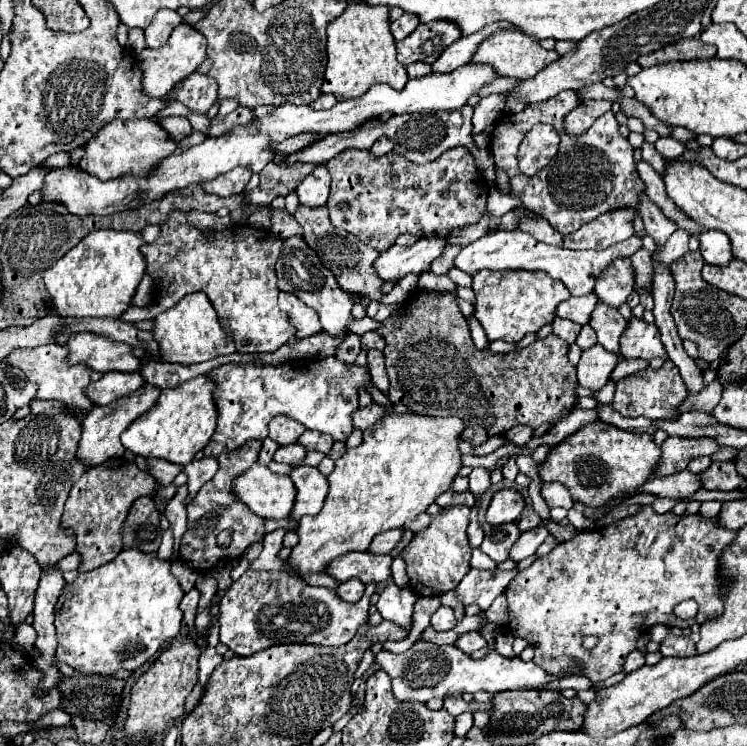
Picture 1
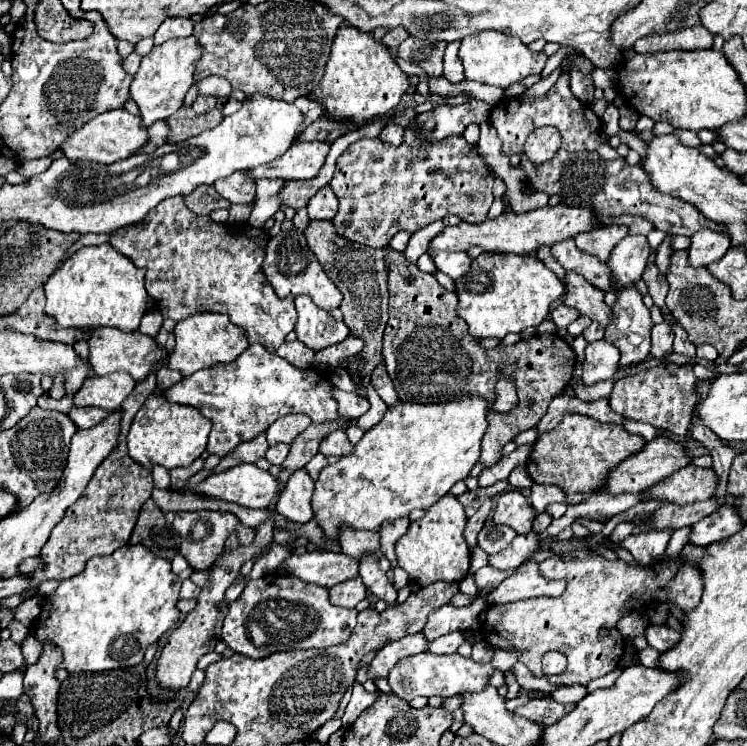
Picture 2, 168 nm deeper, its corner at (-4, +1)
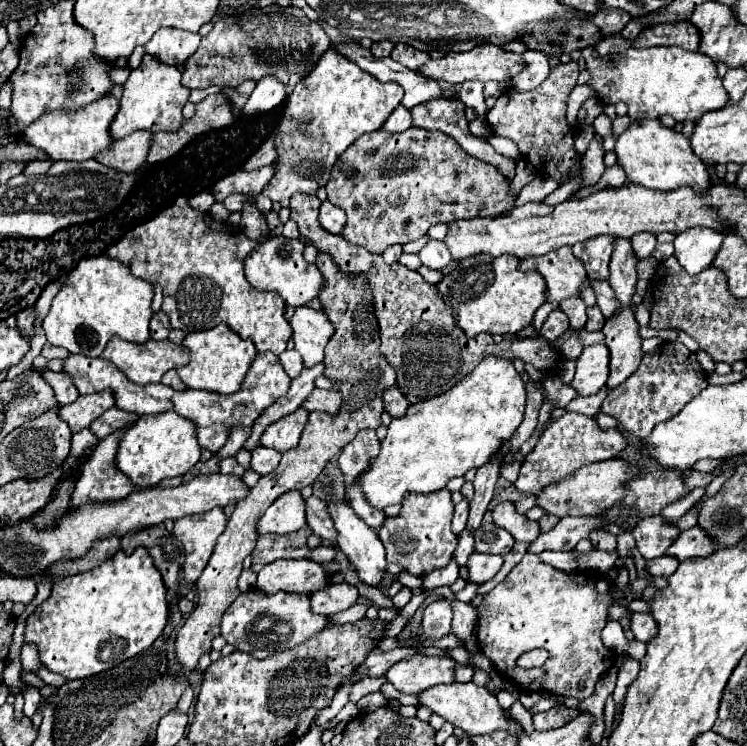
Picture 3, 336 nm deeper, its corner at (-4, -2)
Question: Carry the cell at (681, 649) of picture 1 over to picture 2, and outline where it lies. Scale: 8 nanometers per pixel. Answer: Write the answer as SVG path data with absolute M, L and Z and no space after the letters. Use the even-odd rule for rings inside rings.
M649 625L645 637L647 637L651 647L655 647L661 653L665 653L665 651L669 651L671 647L675 647L679 643L681 633L671 629L671 627L667 627L667 625Z

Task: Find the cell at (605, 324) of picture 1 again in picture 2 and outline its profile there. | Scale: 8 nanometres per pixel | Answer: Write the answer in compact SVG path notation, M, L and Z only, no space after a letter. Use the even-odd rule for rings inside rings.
M567 271L565 305L579 309L581 315L587 315L591 321L599 323L601 327L607 327L607 323L611 321L611 307L603 299L603 289L597 289L591 283L587 283L587 279L583 279L581 275Z

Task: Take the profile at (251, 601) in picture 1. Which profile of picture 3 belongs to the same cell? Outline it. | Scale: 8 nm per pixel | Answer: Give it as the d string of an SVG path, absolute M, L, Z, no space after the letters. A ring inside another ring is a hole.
M249 590L237 596L237 600L225 610L223 620L221 620L221 636L233 644L237 650L247 652L259 660L267 658L269 654L295 648L297 644L305 642L319 630L327 628L327 616L317 616L311 612L309 606L309 596L307 594L259 594L257 590ZM279 624L287 624L289 632L283 632L277 628ZM281 630L281 632L279 632Z

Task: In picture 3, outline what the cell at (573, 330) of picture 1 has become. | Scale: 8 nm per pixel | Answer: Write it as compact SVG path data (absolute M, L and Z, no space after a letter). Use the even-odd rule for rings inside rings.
M567 298L567 302L559 304L559 310L563 310L571 322L573 330L579 330L587 322L587 306L581 298Z

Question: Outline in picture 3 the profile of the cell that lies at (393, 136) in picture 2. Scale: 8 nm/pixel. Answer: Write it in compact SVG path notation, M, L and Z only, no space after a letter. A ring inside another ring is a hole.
M403 104L397 106L397 110L393 110L393 114L389 116L389 120L383 126L387 132L405 132L407 128L411 128L411 110L405 108Z

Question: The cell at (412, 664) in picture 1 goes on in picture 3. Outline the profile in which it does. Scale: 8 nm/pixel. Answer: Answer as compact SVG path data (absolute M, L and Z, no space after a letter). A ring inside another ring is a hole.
M411 656L399 660L385 678L395 684L403 694L419 694L435 684L453 682L455 660L447 656Z

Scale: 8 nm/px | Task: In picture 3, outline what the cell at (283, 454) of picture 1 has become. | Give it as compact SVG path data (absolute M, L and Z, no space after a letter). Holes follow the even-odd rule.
M255 446L251 450L251 470L257 472L259 476L265 476L269 472L273 472L277 468L281 460L281 454L271 450L271 448L265 448L265 446Z

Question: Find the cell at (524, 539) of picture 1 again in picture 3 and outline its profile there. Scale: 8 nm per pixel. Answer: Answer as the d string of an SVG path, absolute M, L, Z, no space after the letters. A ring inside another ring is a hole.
M473 552L467 560L467 570L469 570L469 578L467 582L475 582L475 584L483 584L487 580L491 580L499 568L503 564L503 556L493 556L493 554L479 554Z

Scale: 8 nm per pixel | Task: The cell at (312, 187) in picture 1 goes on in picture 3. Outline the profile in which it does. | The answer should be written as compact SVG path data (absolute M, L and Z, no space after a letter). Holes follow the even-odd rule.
M329 200L321 204L321 210L319 210L319 222L321 226L331 232L331 234L341 234L343 232L343 226L347 222L347 216L343 214L343 210L339 210L337 206L333 206Z

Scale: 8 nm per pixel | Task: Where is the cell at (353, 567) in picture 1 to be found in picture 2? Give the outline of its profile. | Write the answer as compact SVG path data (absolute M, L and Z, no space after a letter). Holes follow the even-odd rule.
M313 551L291 555L281 563L281 569L301 581L321 587L333 587L341 581L359 577L359 559L333 551Z

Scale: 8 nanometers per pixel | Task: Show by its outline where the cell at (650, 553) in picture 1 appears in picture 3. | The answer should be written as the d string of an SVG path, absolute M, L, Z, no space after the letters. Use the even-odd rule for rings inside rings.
M525 554L507 578L485 594L477 606L479 648L497 672L511 684L517 684L521 692L551 690L577 700L589 698L595 692L599 674L615 662L615 654L603 646L599 636L607 624L607 606L613 604L611 590L613 584L605 576L585 572L565 574L543 564L538 555ZM533 648L545 648L549 652L547 662L541 668L519 668L517 658ZM579 684L585 684L585 688L579 690Z

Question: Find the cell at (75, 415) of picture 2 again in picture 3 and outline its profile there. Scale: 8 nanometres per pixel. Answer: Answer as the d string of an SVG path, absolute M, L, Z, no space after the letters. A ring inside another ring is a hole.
M113 406L111 410L105 410L105 412L89 426L89 430L91 430L99 440L103 440L103 438L107 438L109 434L113 434L113 432L117 432L117 430L127 430L127 428L131 428L137 420L139 420L139 414L125 412L125 410L117 408L117 406Z

